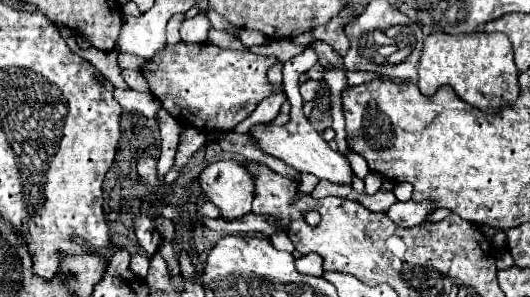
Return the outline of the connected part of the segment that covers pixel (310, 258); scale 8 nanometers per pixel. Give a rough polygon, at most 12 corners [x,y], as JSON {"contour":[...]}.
{"contour":[[315,252],[295,258],[301,274],[321,276],[323,258]]}

